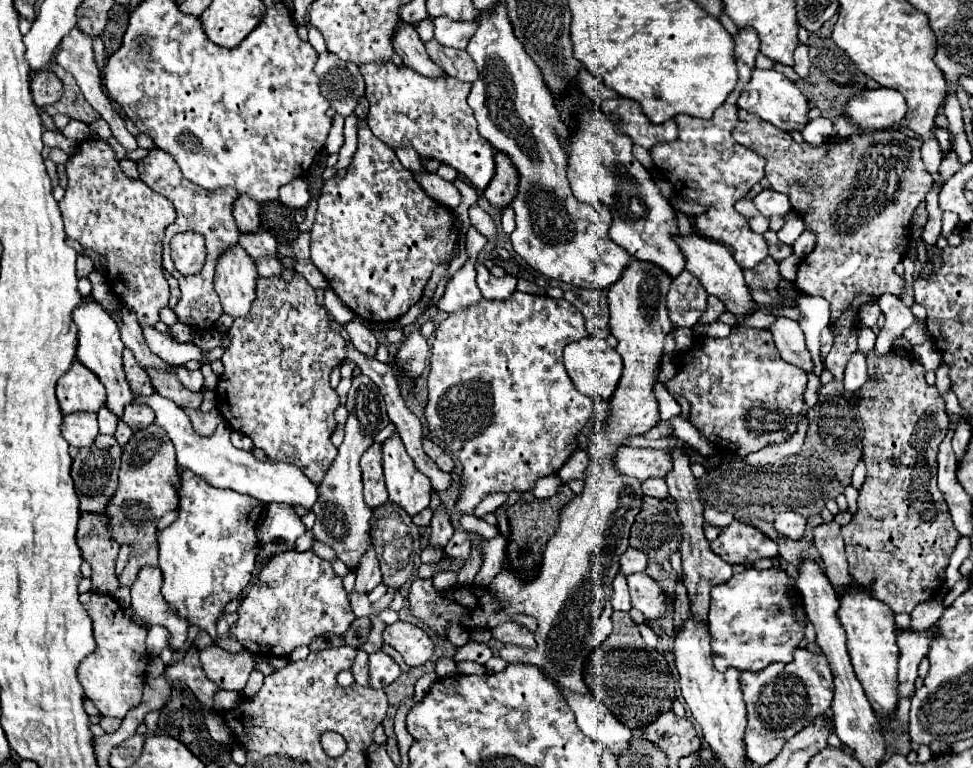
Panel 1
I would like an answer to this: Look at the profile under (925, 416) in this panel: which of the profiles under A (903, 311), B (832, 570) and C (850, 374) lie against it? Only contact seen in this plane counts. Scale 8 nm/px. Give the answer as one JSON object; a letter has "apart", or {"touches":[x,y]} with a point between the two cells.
{"A":{"touches":[881,355]},"B":{"touches":[846,555]},"C":{"touches":[868,374]}}

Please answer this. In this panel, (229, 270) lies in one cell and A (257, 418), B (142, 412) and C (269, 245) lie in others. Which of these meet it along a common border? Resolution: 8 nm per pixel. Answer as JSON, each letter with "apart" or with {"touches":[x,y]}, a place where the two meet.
{"A":{"touches":[252,301]},"B":"apart","C":{"touches":[245,250]}}

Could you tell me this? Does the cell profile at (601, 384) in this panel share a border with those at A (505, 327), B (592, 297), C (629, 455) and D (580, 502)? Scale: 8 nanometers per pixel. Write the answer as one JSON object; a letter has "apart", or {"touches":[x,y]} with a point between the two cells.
{"A":{"touches":[569,375]},"B":{"touches":[597,336]},"C":"apart","D":{"touches":[621,372]}}

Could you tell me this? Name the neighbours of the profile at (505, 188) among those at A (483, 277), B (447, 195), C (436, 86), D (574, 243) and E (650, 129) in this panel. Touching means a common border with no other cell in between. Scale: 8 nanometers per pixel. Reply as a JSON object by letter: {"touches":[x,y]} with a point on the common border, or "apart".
{"A":"apart","B":"apart","C":{"touches":[493,172]},"D":{"touches":[514,168]},"E":"apart"}

